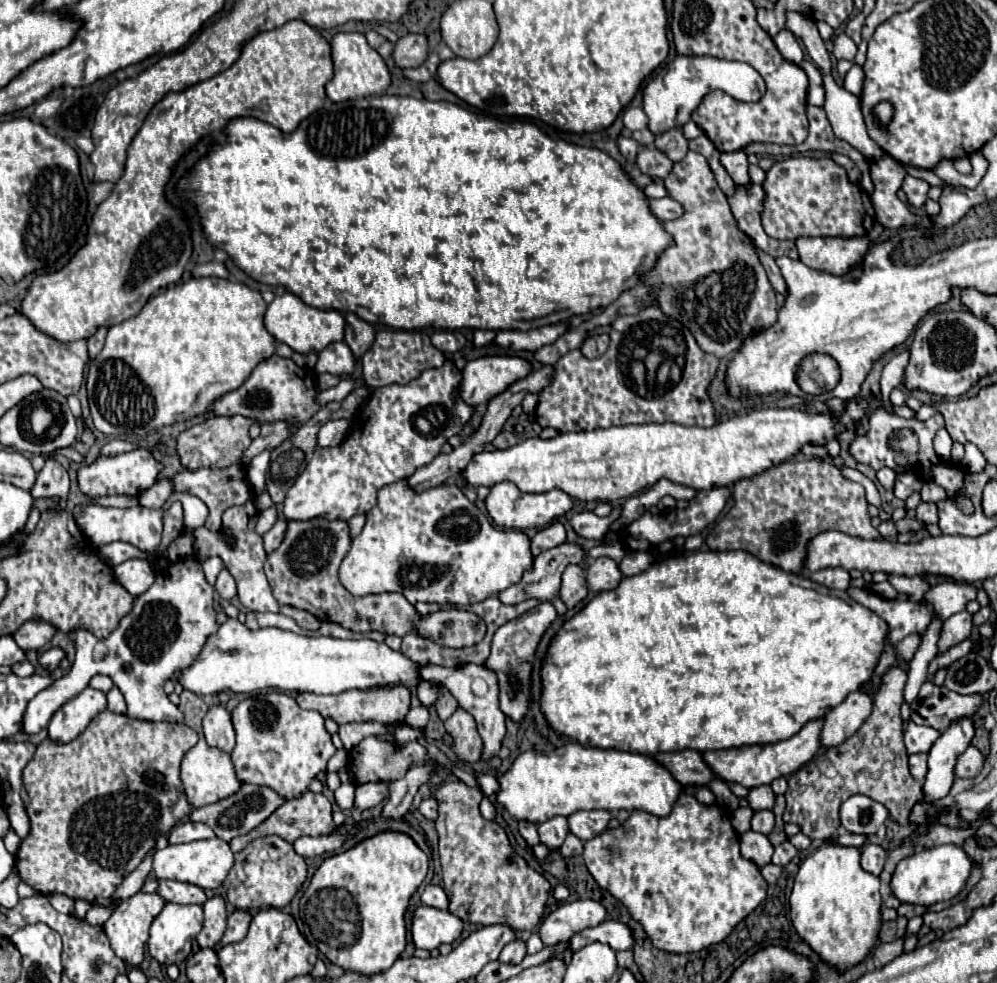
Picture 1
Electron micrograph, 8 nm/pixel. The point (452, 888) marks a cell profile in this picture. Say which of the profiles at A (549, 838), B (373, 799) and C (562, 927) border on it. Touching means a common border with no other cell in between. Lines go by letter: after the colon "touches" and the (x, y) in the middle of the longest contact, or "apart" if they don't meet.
A: apart
B: apart
C: touches (541, 920)

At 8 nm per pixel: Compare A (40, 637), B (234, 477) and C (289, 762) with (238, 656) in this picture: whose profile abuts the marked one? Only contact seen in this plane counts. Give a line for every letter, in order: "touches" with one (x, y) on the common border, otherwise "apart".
A: apart
B: apart
C: touches (272, 689)

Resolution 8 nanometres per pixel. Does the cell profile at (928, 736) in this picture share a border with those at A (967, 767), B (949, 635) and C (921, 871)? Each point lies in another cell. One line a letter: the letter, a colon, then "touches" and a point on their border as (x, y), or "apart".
A: apart
B: apart
C: apart

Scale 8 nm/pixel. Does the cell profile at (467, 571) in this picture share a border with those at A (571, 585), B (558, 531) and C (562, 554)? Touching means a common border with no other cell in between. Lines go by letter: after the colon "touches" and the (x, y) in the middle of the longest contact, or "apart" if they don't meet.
A: apart
B: touches (530, 548)
C: touches (521, 578)

